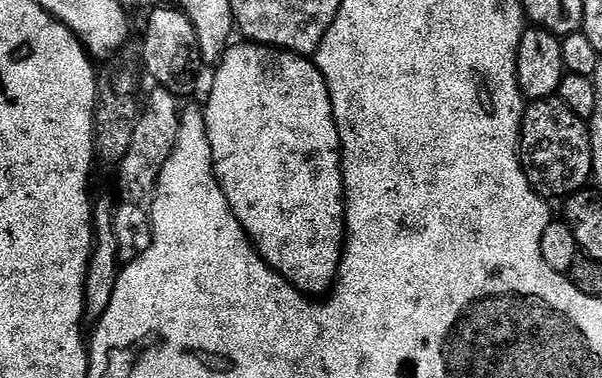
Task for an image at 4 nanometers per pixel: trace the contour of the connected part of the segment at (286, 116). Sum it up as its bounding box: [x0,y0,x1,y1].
[203,44,346,295]

